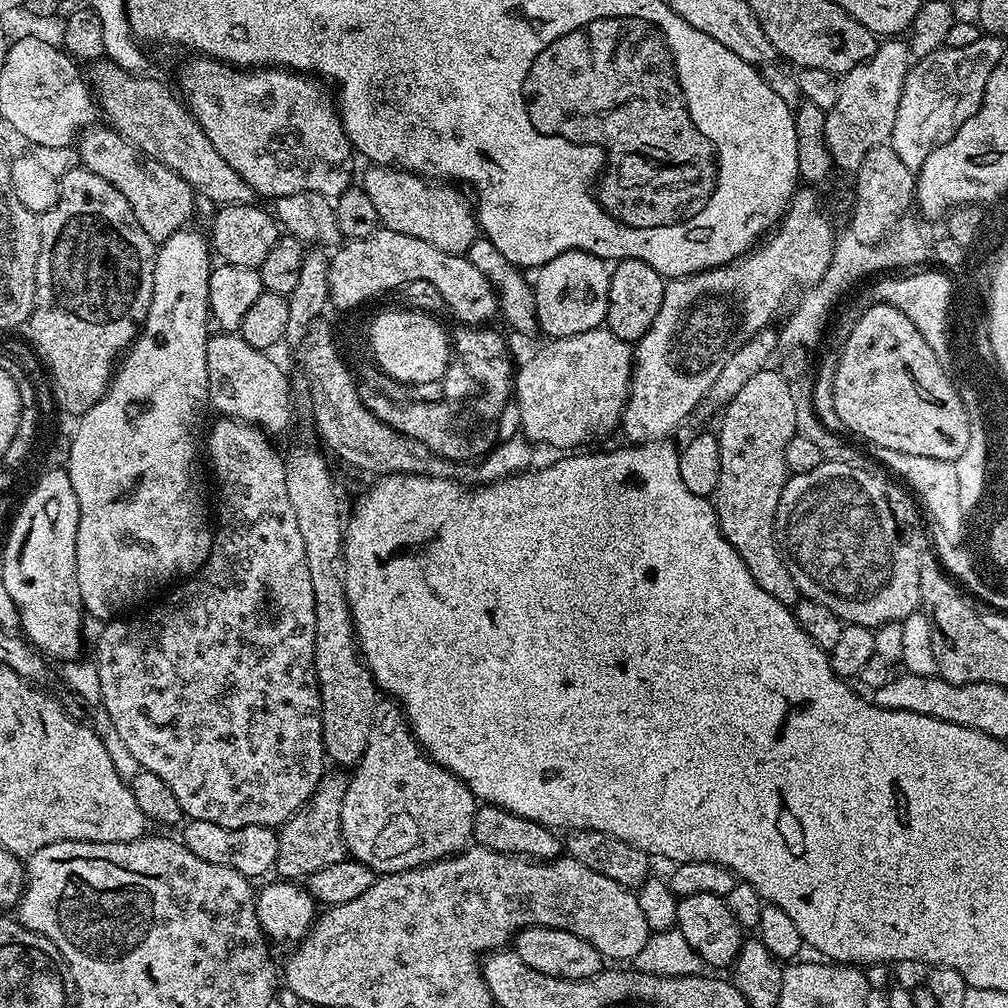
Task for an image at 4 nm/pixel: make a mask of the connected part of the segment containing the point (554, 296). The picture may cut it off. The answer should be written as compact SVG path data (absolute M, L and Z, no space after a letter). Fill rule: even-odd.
M563 252L558 254L558 258L542 265L535 276L536 322L539 331L545 332L545 337L555 338L582 334L586 330L601 327L605 323L608 314L608 295L610 294L610 268L605 261L589 252Z

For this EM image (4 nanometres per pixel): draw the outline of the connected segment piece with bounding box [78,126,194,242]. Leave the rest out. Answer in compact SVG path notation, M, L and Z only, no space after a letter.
M107 126L84 129L78 137L79 148L79 163L86 170L98 174L98 178L106 178L106 182L110 182L126 202L130 202L130 210L134 210L138 226L146 230L151 240L169 240L187 225L184 223L192 216L194 193L181 176L174 174L174 170L162 166L162 162L150 158Z

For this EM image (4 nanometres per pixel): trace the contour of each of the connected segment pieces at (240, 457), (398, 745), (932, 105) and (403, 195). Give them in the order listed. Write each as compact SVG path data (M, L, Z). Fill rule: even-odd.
M231 418L217 419L217 424L211 425L210 431L206 436L206 456L212 459L212 472L216 475L216 488L220 491L220 521L215 521L214 535L212 537L212 552L208 555L208 561L203 564L194 576L189 576L177 583L171 589L172 593L161 602L157 608L149 610L145 616L140 616L137 620L124 620L128 618L113 618L103 625L100 637L96 640L96 657L94 663L98 670L98 682L100 683L100 704L106 714L109 715L114 727L118 730L118 735L126 742L126 747L134 754L134 757L140 763L141 769L146 772L158 774L170 790L174 790L174 798L178 798L178 806L182 806L185 817L188 820L201 820L202 822L214 822L218 826L227 828L241 828L242 826L266 826L267 828L276 828L284 824L294 815L307 800L311 800L316 792L316 787L322 782L325 775L326 757L324 754L324 739L322 738L322 718L320 717L320 684L316 681L316 671L314 670L314 614L315 602L314 591L310 582L310 569L306 562L306 549L303 546L301 531L298 530L298 519L295 518L294 510L291 508L289 495L286 492L285 457L279 456L272 449L269 433L264 429L256 427L254 424L246 424L243 420L233 420Z
M391 698L381 699L376 705L374 726L370 726L368 745L351 773L346 798L342 798L342 838L347 855L370 866L377 874L405 872L447 856L457 856L473 843L472 827L477 807L476 795L452 771L435 764L421 748L403 708Z
M981 34L978 42L967 46L943 46L909 67L888 143L906 166L919 171L933 149L948 142L966 119L976 113L986 82L1005 51L1006 44L1001 37Z
M368 166L362 187L366 194L370 194L370 202L374 202L378 210L381 225L398 230L398 234L422 238L422 242L430 242L430 246L438 246L438 250L457 254L467 253L468 247L478 238L478 221L473 201L469 197L467 200L456 189L459 187L451 183L433 182L395 166Z

